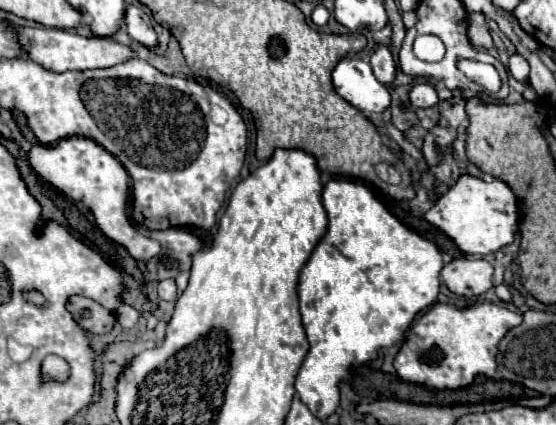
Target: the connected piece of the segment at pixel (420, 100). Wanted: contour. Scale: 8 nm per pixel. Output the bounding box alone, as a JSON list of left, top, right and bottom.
[410,83,438,109]

